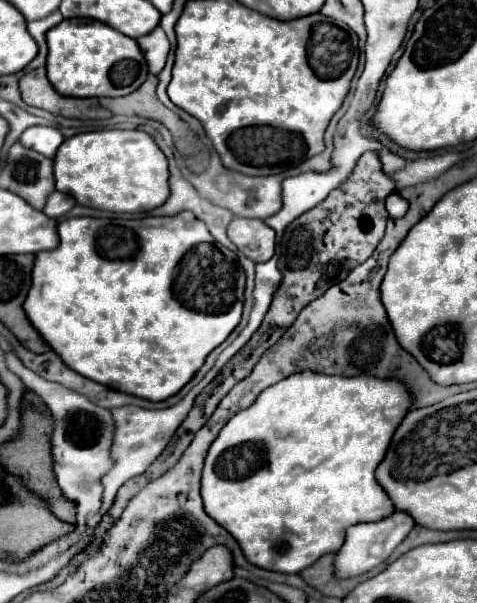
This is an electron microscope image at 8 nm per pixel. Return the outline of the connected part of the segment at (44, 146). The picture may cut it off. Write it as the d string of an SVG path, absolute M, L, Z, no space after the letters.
M31 126L21 134L21 144L25 148L37 150L39 154L45 154L47 158L53 158L57 148L63 144L63 134L57 128L51 126Z

